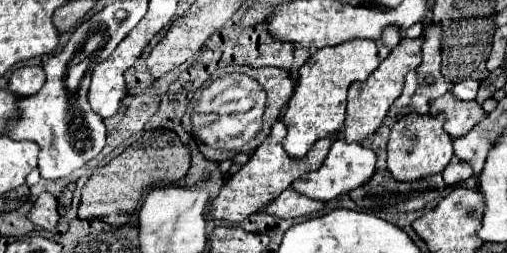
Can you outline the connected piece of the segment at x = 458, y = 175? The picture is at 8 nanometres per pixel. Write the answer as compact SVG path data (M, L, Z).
M451 158L451 162L447 164L447 168L443 170L443 180L445 180L445 184L447 186L453 186L453 184L459 184L459 182L463 182L463 180L467 180L467 178L471 178L473 176L473 170L471 170L471 166L469 164L465 164L465 162L461 162L459 158Z

